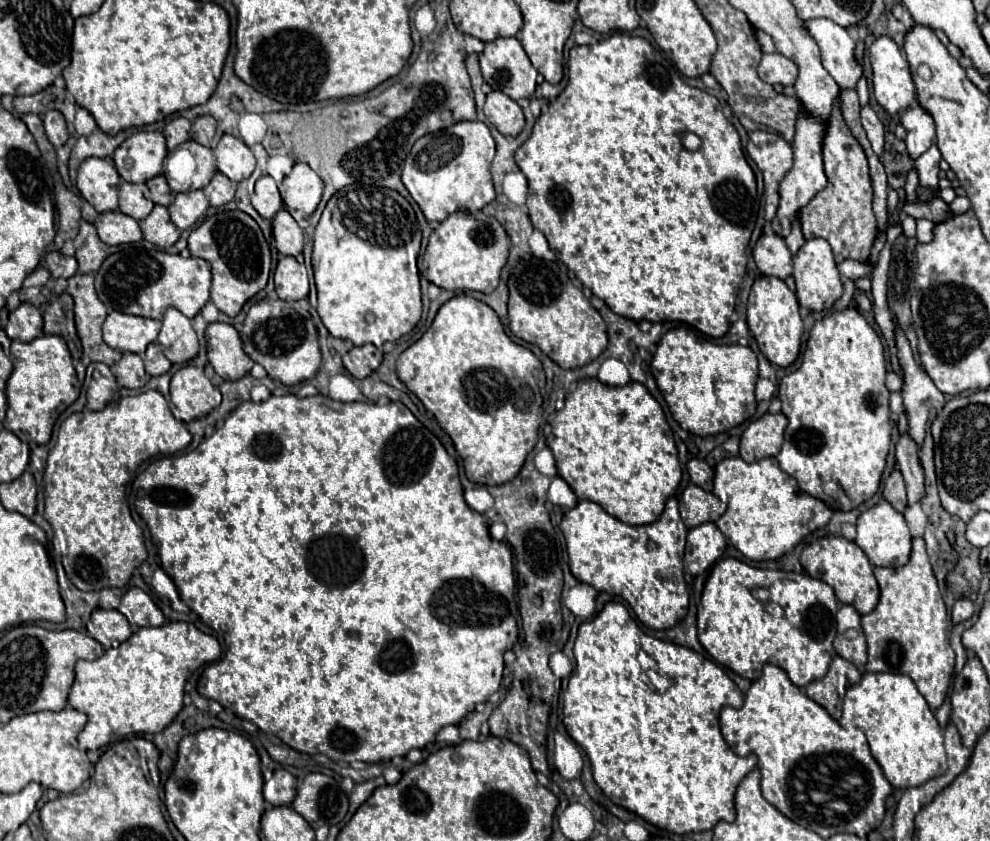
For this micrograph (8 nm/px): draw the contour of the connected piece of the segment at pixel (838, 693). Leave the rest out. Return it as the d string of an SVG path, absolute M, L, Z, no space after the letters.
M833 656L833 662L829 666L829 672L821 678L811 682L805 692L811 700L815 700L819 706L823 706L831 718L841 718L841 704L845 690L861 680L861 672L845 658Z

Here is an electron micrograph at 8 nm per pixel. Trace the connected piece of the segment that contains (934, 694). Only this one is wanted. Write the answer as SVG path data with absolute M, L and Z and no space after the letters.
M923 538L913 540L909 564L903 568L875 568L881 598L871 614L861 618L867 638L867 672L893 672L909 676L935 710L943 704L953 676L955 652L947 638L947 610L933 576Z

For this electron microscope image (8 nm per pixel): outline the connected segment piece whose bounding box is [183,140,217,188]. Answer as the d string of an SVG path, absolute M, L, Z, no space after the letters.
M193 140L185 142L183 148L187 148L195 156L195 160L197 160L197 172L193 176L193 188L205 188L209 184L209 180L213 178L213 174L217 172L213 152L209 148L193 142Z

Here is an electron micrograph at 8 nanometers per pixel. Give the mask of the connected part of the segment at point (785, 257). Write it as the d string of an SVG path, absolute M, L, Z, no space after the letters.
M763 234L753 248L753 258L757 268L765 276L775 276L785 280L787 276L793 274L791 252L787 250L785 240L777 234Z

